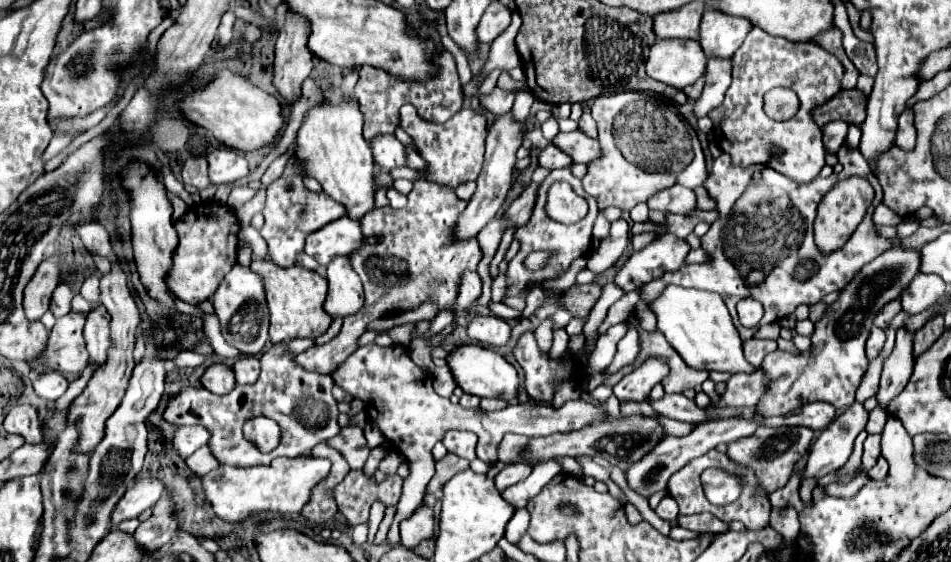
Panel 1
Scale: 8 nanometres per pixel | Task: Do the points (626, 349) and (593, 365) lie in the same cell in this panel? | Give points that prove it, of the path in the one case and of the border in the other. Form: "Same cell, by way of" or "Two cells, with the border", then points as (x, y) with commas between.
Two cells, with the border (606, 371), (615, 357), (619, 340), (630, 329)

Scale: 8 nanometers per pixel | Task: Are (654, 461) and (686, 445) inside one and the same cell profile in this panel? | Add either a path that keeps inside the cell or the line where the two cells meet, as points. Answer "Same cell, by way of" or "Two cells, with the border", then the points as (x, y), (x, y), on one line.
Same cell, by way of (671, 462), (680, 460)

